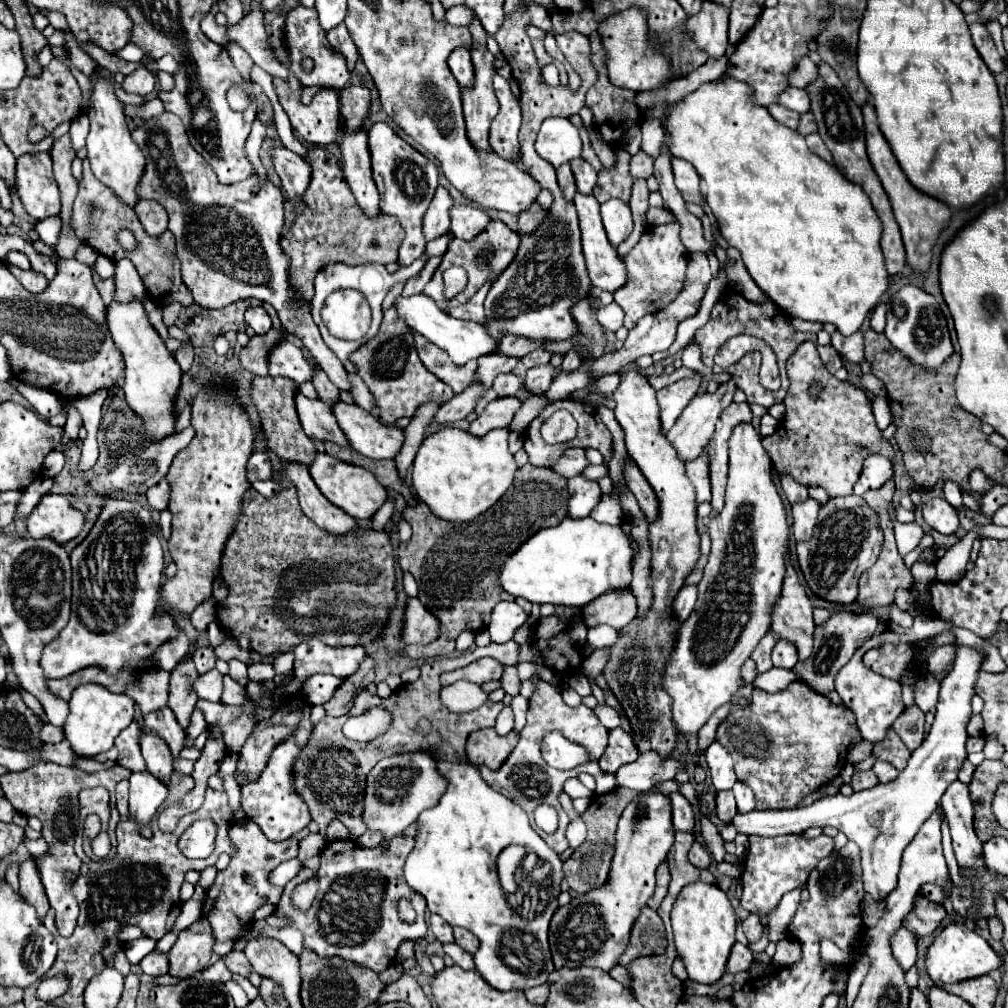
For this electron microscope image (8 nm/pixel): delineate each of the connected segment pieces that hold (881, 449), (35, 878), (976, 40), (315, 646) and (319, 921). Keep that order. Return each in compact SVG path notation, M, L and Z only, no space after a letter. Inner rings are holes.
M813 342L801 344L801 348L789 358L787 376L791 384L783 400L787 406L785 418L773 436L763 438L763 448L773 460L775 470L779 474L791 474L805 486L821 486L829 496L853 494L853 486L861 474L861 464L869 452L893 458L893 448L881 438L881 430L873 420L871 400L861 388L855 388L851 382L841 384L841 380L829 374L821 364ZM813 384L821 386L817 398L809 394Z
M27 858L25 862L21 862L19 884L21 884L21 894L25 896L25 900L29 900L29 904L35 906L37 916L41 916L43 920L49 910L49 900L45 896L45 888L43 888L35 858Z
M971 24L969 26L969 32L971 32L971 38L973 38L973 44L977 48L977 52L981 54L981 58L985 60L985 64L989 66L989 70L993 74L999 74L1003 72L1003 62L1001 62L1001 56L997 54L995 50L995 44L991 40L991 34L987 32L987 28L983 24Z
M309 640L295 646L295 678L307 682L313 674L333 674L347 678L357 672L359 664L365 660L365 650L361 646L353 648L331 648L323 642Z
M395 836L389 840L389 846L363 848L353 840L337 840L329 842L321 852L321 866L317 872L303 868L287 886L281 896L277 914L289 914L293 918L293 928L299 928L305 936L305 946L319 956L341 956L347 960L355 960L359 964L369 964L373 972L383 972L389 968L397 956L399 944L403 940L417 940L427 936L425 924L425 898L413 892L403 878L403 864L409 852L413 850L415 840L405 836ZM317 878L319 890L307 912L301 912L291 902L291 892L297 884ZM399 898L411 900L417 922L405 924L397 918L397 902Z

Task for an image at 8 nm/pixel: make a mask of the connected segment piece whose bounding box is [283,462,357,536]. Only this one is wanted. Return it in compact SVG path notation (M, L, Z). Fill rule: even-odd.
M285 464L283 478L291 480L299 492L301 510L307 518L311 518L319 528L327 530L335 536L345 536L349 532L357 530L357 522L351 516L345 516L337 506L329 504L321 490L315 486L311 474L307 468L301 468L301 464Z

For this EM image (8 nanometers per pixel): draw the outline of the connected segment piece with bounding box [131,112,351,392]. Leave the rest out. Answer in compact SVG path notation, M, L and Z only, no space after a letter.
M169 112L143 120L131 136L143 136L143 154L147 158L139 196L161 202L169 212L169 230L177 240L183 282L193 292L193 300L203 308L225 308L241 298L269 302L277 310L281 324L303 340L329 380L339 390L351 392L347 370L327 348L317 324L309 316L307 304L297 300L297 292L289 284L289 258L285 258L279 246L283 228L279 188L267 182L257 190L257 174L241 184L219 184L209 163L189 144L181 118Z

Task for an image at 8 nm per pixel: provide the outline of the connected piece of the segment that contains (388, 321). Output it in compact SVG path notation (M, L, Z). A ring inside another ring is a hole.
M395 306L385 310L385 318L379 334L373 340L365 342L359 350L355 350L349 356L349 360L357 366L357 374L363 378L363 382L369 386L371 394L375 396L377 406L383 412L379 414L379 418L385 424L395 424L399 418L413 418L419 406L429 404L433 400L439 400L439 404L445 404L453 398L453 392L449 392L449 386L441 384L441 380L437 380L437 376L433 376L421 364L415 350L413 330L397 314Z

